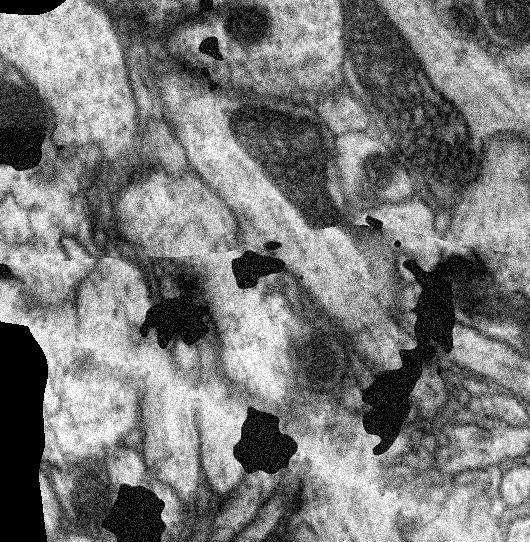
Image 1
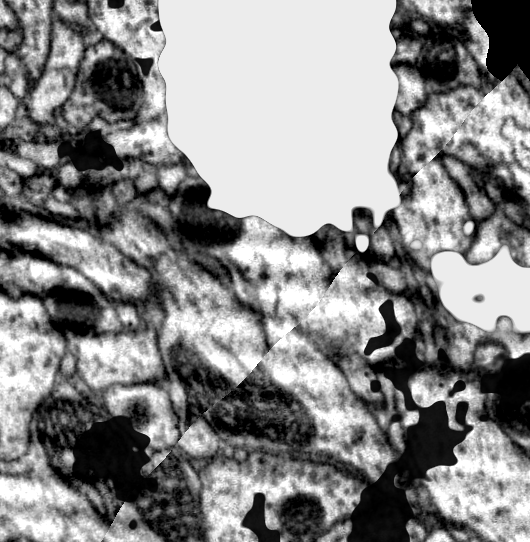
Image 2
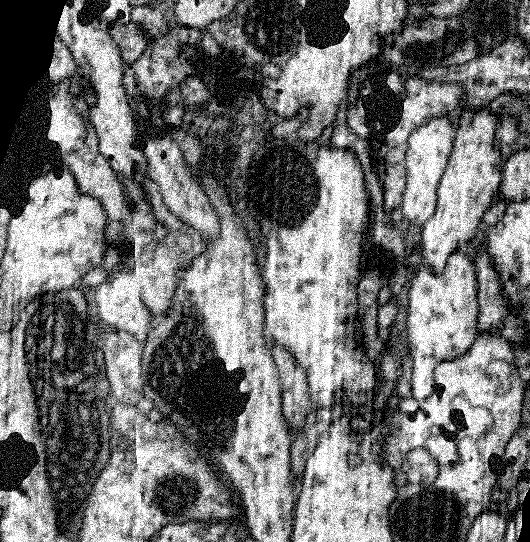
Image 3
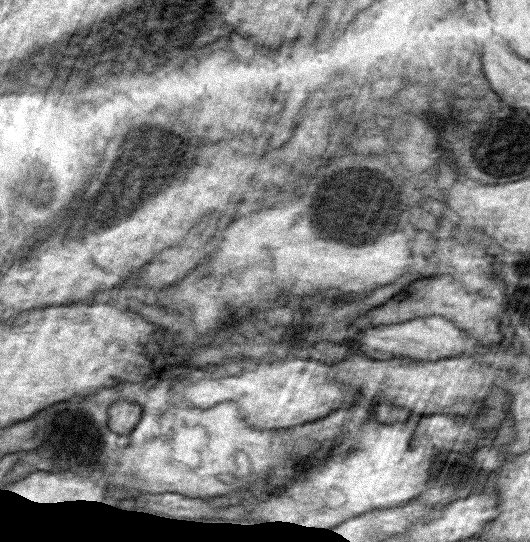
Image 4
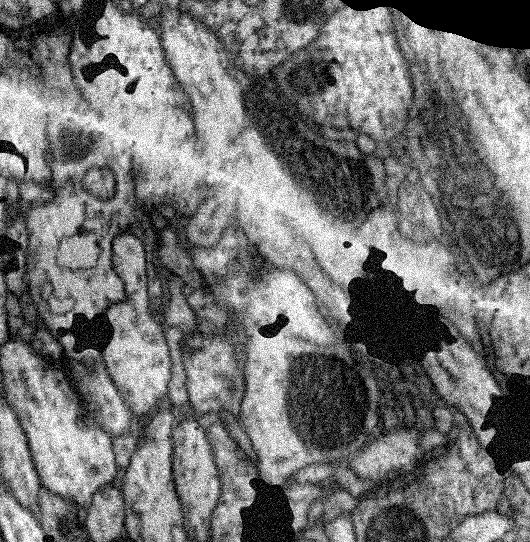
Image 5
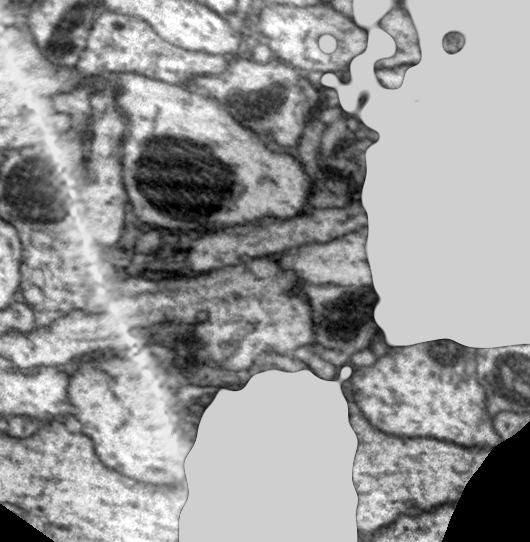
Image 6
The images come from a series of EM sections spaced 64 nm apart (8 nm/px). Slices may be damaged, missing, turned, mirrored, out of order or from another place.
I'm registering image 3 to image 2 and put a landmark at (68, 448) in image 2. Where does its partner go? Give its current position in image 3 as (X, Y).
(47, 353)

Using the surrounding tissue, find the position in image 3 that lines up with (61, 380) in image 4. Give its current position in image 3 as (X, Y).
(369, 517)

